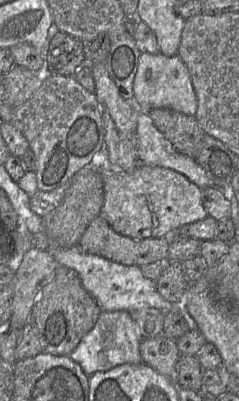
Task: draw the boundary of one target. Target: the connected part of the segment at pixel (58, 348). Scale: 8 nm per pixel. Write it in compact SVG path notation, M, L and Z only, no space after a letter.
M59 266L36 300L30 322L38 331L43 352L69 356L82 338L94 327L101 308L83 287L79 274L68 267Z

